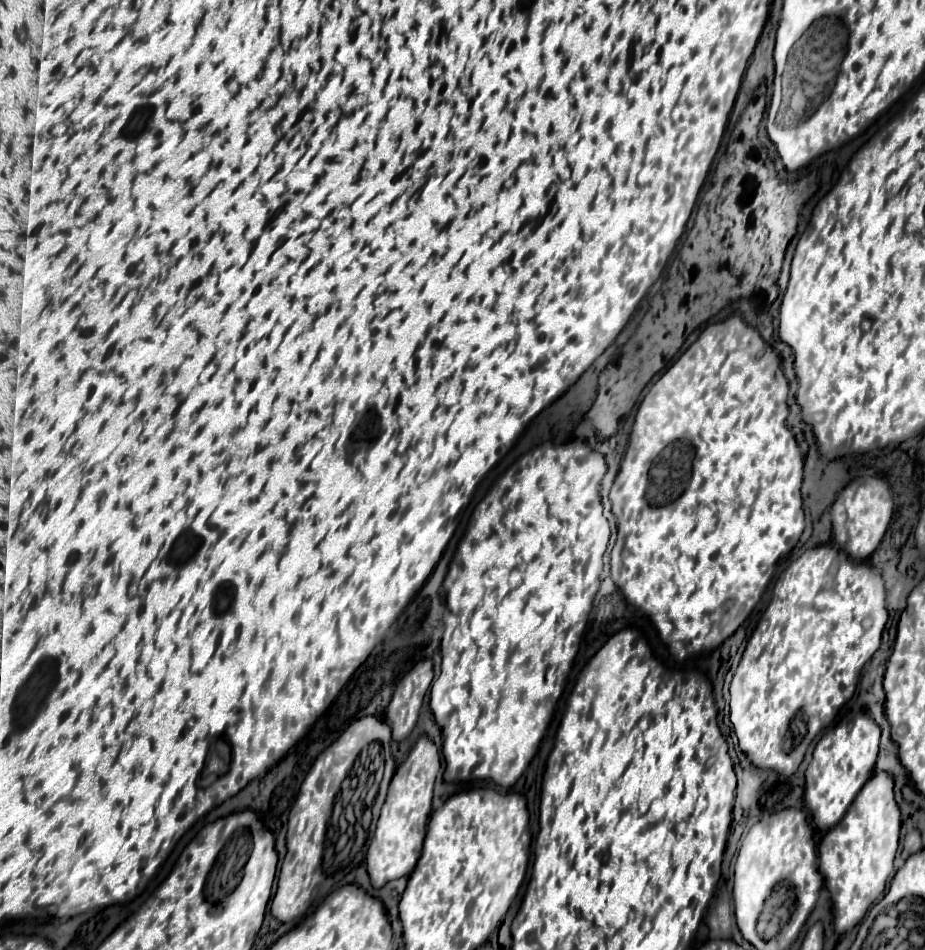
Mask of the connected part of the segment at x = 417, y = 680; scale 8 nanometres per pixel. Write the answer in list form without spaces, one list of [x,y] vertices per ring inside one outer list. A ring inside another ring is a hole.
[[[418,661],[396,685],[392,699],[386,707],[386,717],[392,727],[392,739],[402,741],[416,725],[424,695],[432,683],[432,661]]]

